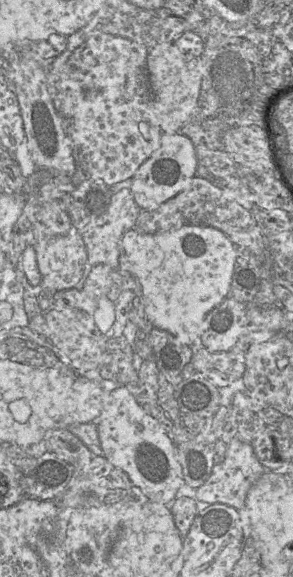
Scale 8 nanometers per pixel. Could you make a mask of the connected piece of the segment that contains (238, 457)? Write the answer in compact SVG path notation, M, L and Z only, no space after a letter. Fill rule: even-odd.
M235 437L227 446L224 460L214 465L208 479L196 489L196 497L208 504L221 503L237 510L243 509L249 490L265 471L268 470L258 460L251 442Z

